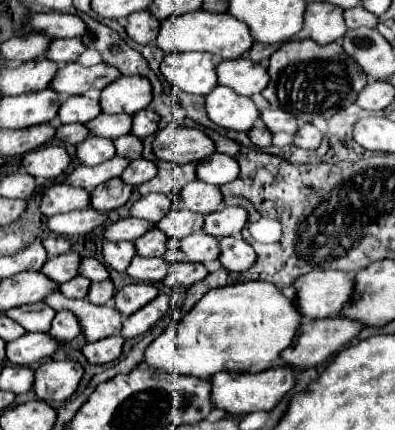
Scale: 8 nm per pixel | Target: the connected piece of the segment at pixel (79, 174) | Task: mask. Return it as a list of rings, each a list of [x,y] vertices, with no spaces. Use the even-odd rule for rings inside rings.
[[[113,157],[105,163],[99,163],[99,165],[93,165],[93,167],[85,167],[85,165],[77,165],[73,169],[73,173],[69,173],[65,177],[65,183],[71,185],[71,187],[81,187],[81,189],[95,189],[97,185],[113,179],[113,177],[119,177],[121,171],[125,169],[129,161],[121,159],[121,157]]]

